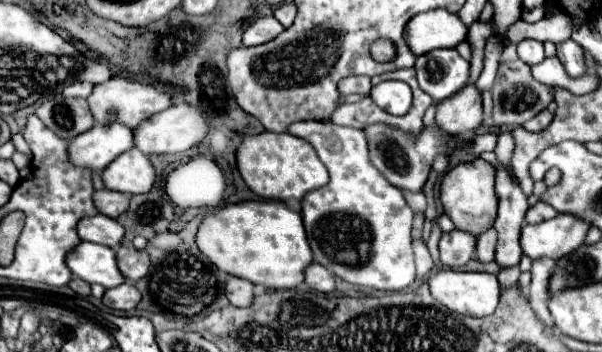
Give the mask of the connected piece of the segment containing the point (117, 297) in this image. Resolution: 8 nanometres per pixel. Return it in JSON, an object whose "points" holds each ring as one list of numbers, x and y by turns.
{"points":[[122,283,118,287,112,287,112,289,106,289,104,297,102,297,102,303,110,309,120,309,120,311,130,311,138,305,140,301,140,293,138,289,134,287,134,283]]}

